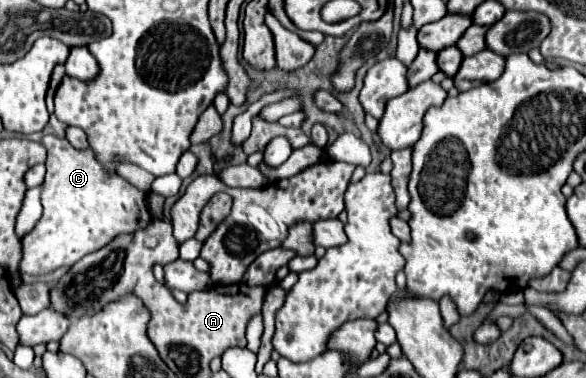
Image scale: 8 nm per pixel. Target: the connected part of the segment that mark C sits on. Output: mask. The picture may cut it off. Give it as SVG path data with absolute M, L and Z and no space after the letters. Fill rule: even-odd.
M45 135L41 143L47 149L47 173L41 185L43 215L35 229L21 239L21 273L45 275L63 265L71 267L81 257L103 249L115 237L133 235L149 225L147 193L117 173L107 171L91 147L75 149L65 137L55 135Z

